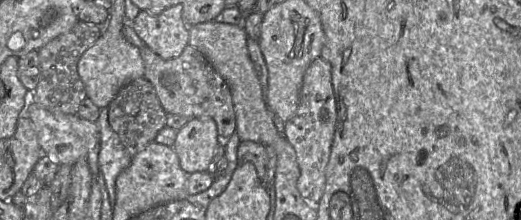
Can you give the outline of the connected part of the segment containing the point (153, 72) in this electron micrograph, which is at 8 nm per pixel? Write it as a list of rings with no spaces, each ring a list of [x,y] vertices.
[[[145,45],[139,50],[144,64],[144,78],[154,87],[166,114],[181,115],[188,119],[210,117],[216,123],[221,140],[227,140],[236,132],[229,87],[202,53],[187,45],[178,57],[164,60]]]

